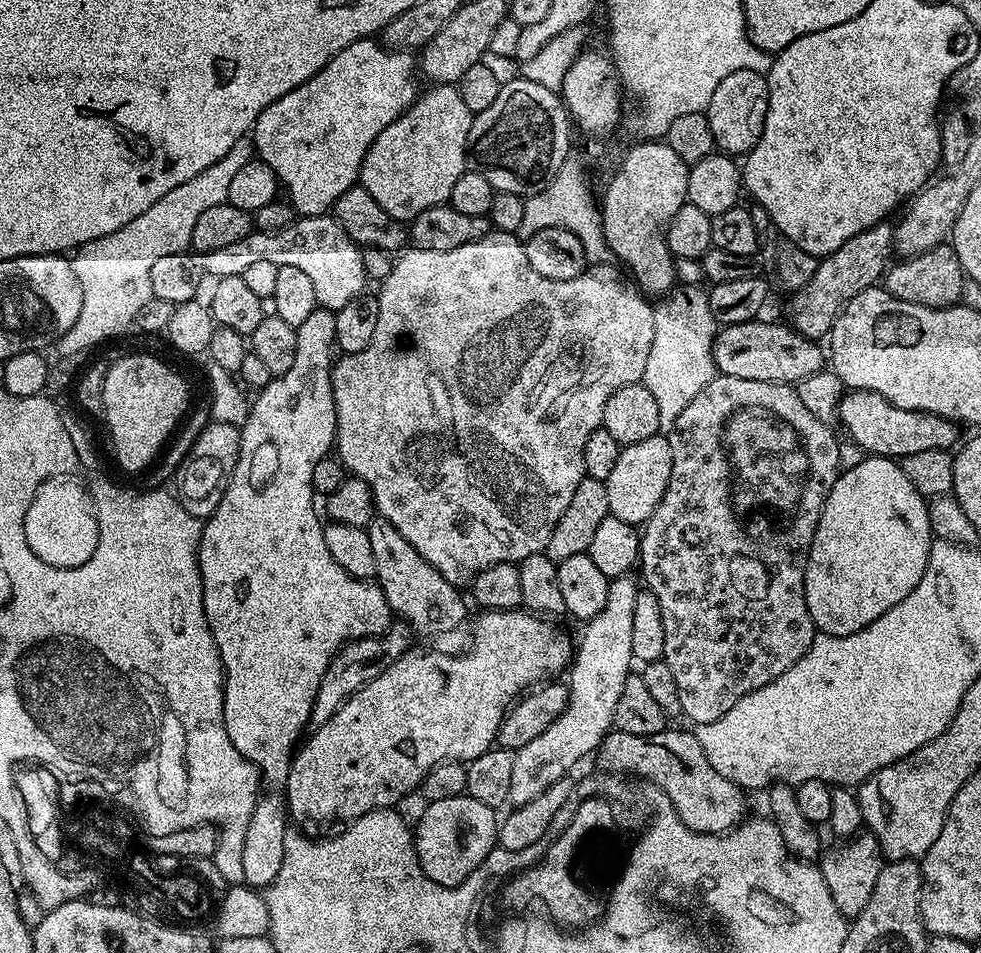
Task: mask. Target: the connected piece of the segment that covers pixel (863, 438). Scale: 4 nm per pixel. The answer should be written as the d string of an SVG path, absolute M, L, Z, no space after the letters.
M845 391L838 409L838 424L848 431L845 432L847 439L862 446L870 456L903 458L910 454L923 454L925 450L948 450L953 447L952 443L955 445L961 439L961 429L956 421L938 414L899 408L886 402L882 394L873 392Z

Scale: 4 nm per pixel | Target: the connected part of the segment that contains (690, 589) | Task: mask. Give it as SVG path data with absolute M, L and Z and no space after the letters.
M717 374L706 386L706 390L697 394L690 406L686 406L686 410L678 414L672 431L667 433L672 455L670 482L666 486L666 494L662 494L662 502L658 502L654 514L640 532L638 572L642 580L644 575L643 583L647 591L652 592L654 598L658 598L658 606L662 606L662 626L666 630L662 659L666 666L670 666L670 674L674 674L681 713L685 717L688 715L693 725L718 722L718 718L722 718L722 714L726 714L726 710L730 710L730 706L734 706L738 698L777 680L786 670L790 670L790 666L794 666L794 662L798 662L798 658L802 658L802 654L806 654L806 650L810 650L818 634L816 623L810 618L806 606L804 571L824 503L836 477L842 471L838 462L840 440L832 430L829 425L814 418L814 414L810 414L806 406L802 406L802 398L798 398L795 387L791 384L754 382L750 378Z

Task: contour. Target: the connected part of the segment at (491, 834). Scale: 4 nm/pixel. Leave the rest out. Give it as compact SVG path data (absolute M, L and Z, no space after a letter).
M468 795L429 800L423 805L424 813L414 824L414 839L418 862L434 882L447 888L458 886L480 870L480 864L498 844L498 812L490 806L482 806Z

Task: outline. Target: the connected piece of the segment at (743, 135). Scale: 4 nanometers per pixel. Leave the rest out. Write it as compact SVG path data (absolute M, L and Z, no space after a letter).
M736 70L722 78L711 94L705 108L705 116L710 122L716 148L725 155L739 156L750 152L761 136L768 109L768 79L758 71Z

